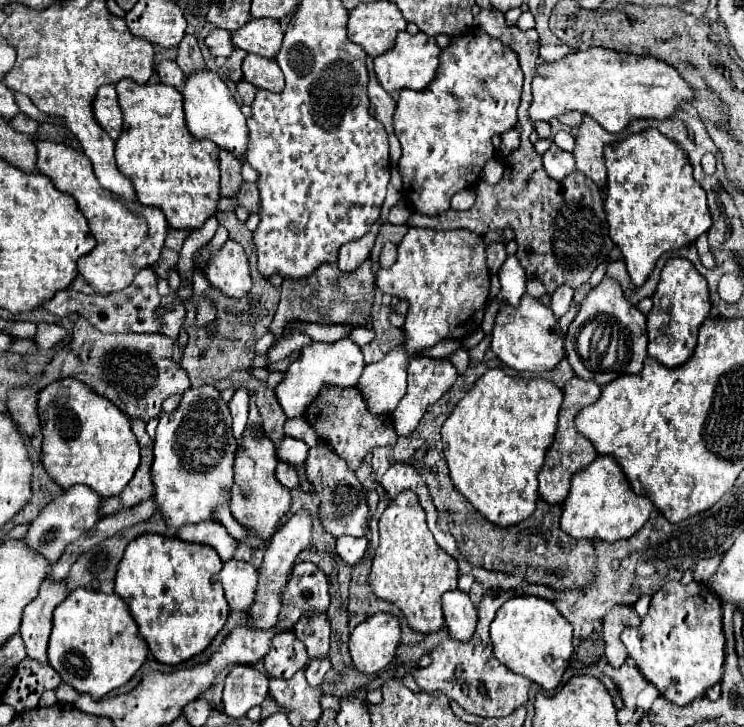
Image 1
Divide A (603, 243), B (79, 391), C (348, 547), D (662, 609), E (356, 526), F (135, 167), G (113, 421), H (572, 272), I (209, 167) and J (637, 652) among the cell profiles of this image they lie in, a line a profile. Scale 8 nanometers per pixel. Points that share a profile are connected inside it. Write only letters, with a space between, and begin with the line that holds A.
A H
B G
C
D J
E
F I

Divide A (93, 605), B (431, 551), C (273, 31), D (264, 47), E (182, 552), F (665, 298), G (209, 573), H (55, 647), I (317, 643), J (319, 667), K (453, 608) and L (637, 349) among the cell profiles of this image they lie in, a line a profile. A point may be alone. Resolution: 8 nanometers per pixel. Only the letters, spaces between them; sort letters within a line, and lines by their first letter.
A H
B
C D
E G
F
I
J
K
L

